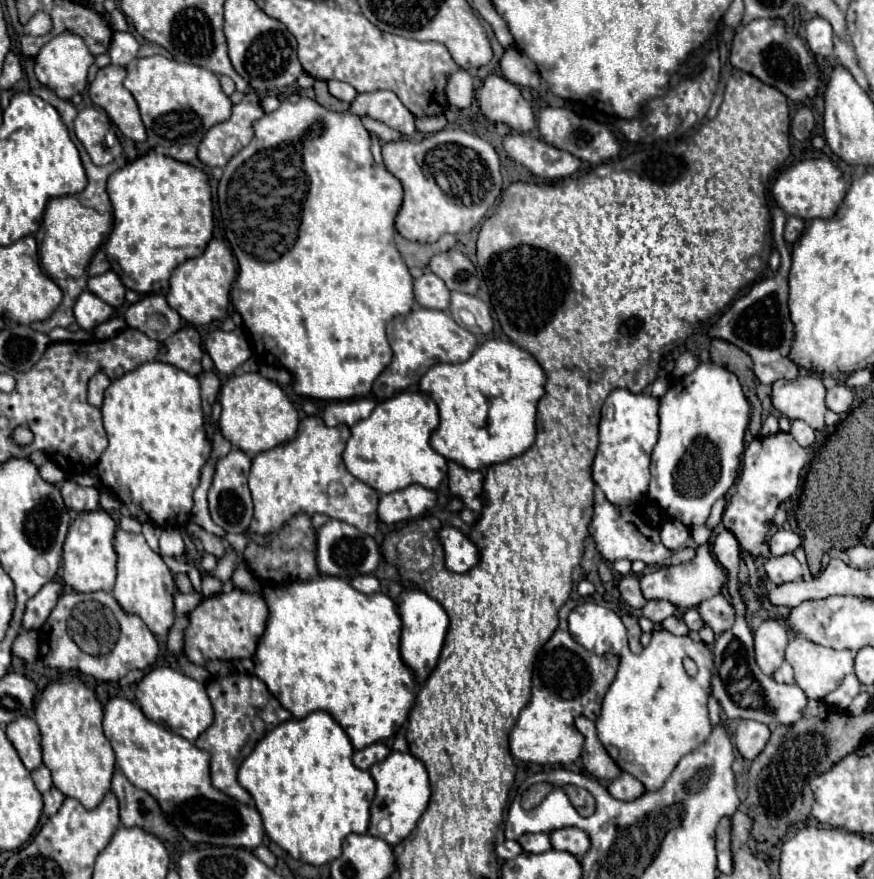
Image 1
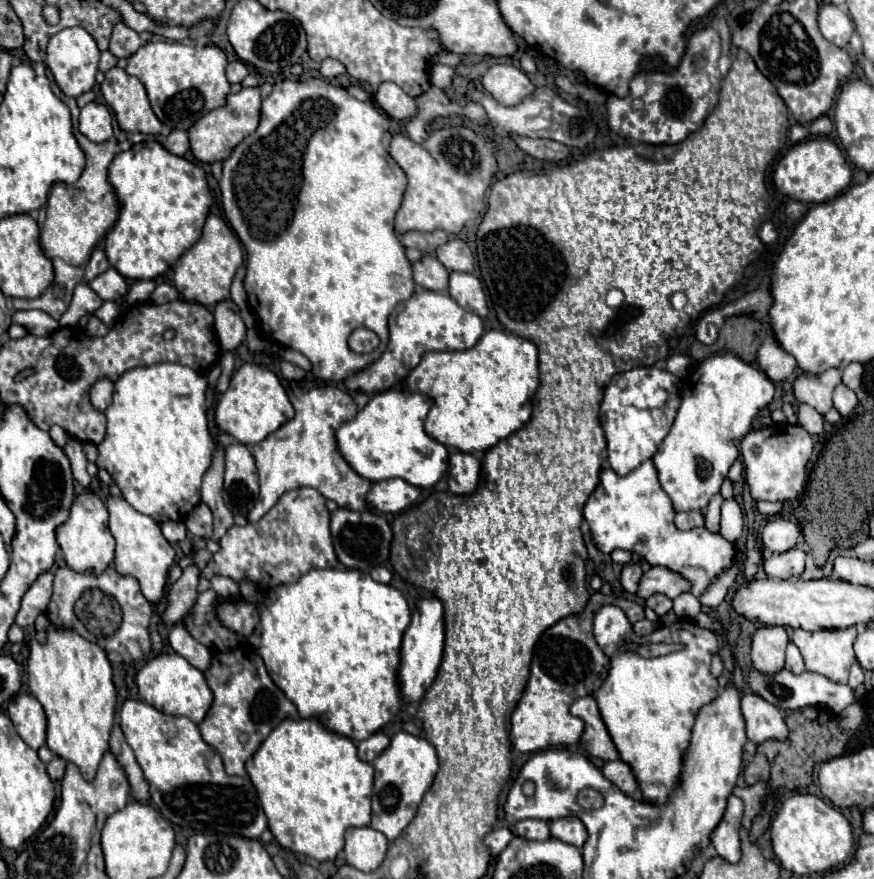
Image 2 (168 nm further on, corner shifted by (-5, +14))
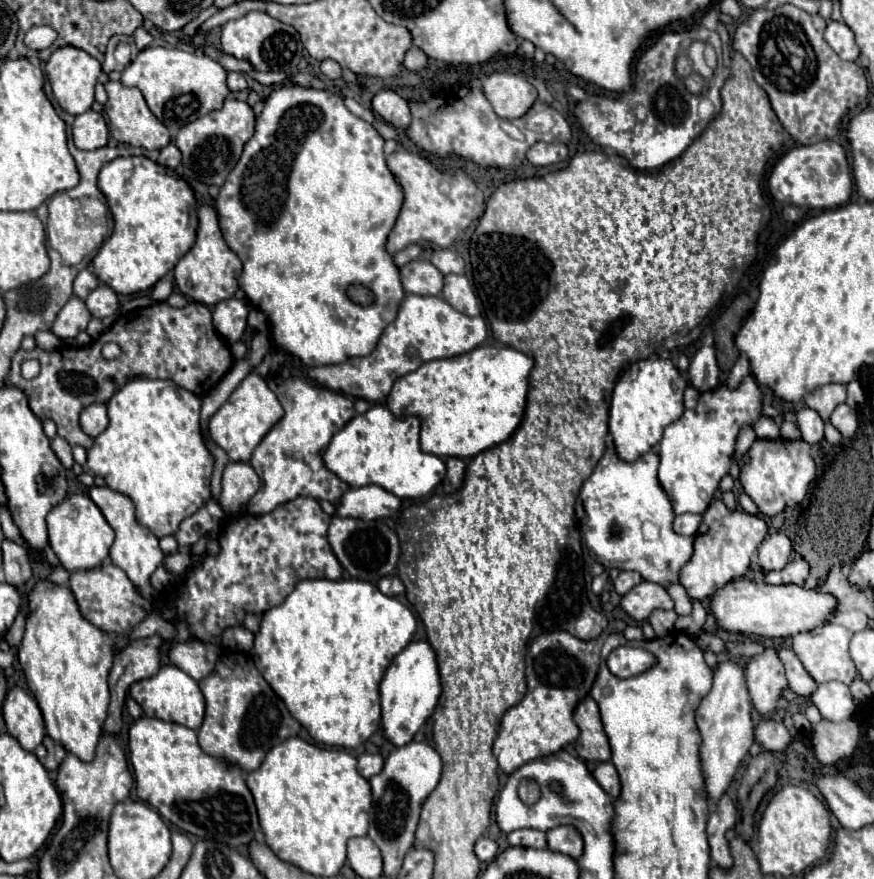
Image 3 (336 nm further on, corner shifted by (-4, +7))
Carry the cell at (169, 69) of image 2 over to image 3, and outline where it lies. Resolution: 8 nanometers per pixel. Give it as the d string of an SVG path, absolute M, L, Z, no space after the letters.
M146 47L138 53L138 57L122 71L120 83L124 87L138 87L150 107L150 111L168 127L174 137L184 123L192 123L192 119L200 119L210 111L222 107L226 95L230 93L226 87L226 71L202 53L186 53L182 49L168 47Z

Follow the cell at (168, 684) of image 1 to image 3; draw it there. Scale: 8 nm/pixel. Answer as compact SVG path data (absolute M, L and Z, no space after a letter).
M164 665L154 677L142 679L130 687L130 697L144 709L146 717L156 717L162 721L172 721L186 725L190 729L198 729L204 719L204 697L200 693L198 683L180 671L174 665Z

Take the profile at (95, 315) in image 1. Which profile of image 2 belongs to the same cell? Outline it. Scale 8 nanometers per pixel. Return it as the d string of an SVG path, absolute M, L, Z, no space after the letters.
M87 282L77 284L75 292L73 292L73 300L65 312L65 316L61 316L59 324L61 326L75 326L75 322L81 316L91 316L95 310L99 310L103 304L103 300L91 290L91 286Z

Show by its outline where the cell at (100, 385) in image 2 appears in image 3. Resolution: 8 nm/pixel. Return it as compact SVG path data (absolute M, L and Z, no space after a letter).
M92 403L88 405L82 413L80 413L80 427L86 435L96 437L100 435L106 427L108 427L108 413L106 413L106 405L100 403Z

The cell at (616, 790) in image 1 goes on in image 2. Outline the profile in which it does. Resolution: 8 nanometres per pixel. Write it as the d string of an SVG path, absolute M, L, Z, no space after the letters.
M613 760L613 762L605 762L603 766L603 776L607 780L611 780L613 784L617 784L625 794L637 794L639 790L639 784L637 784L637 778L631 770L629 764L625 764L623 760Z

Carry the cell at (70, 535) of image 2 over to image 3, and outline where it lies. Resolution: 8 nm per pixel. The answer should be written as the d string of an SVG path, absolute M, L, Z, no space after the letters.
M70 495L60 505L52 507L52 511L46 517L48 523L48 543L58 555L60 563L68 571L80 571L80 569L92 569L98 567L110 551L110 545L114 543L114 531L104 519L102 511L92 503L88 495Z

